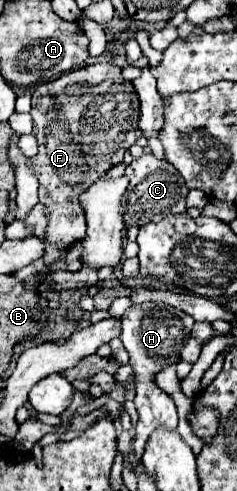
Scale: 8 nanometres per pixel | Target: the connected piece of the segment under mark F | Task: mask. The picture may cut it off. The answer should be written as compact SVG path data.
M97 62L73 70L49 84L37 86L33 90L31 116L33 116L33 134L39 142L39 154L29 162L39 180L39 202L45 206L47 214L47 228L43 240L57 250L67 250L71 244L85 238L87 224L77 200L79 192L85 186L89 186L103 170L119 164L129 146L137 142L135 128L139 120L139 98L133 84L121 78L119 66L109 62Z

